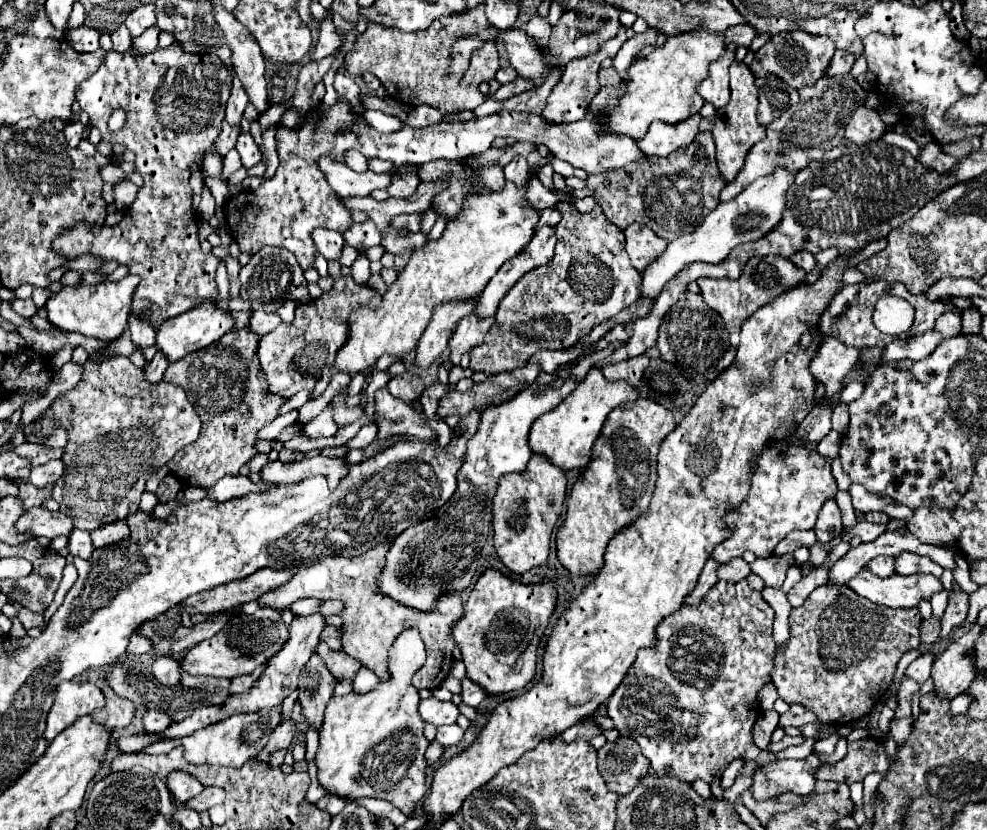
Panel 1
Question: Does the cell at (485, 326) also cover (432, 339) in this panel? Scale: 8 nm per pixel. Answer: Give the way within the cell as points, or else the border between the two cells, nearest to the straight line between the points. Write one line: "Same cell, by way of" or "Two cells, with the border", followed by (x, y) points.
Two cells, with the border (448, 348), (448, 339), (451, 339), (456, 323), (459, 323), (461, 318), (474, 313)

